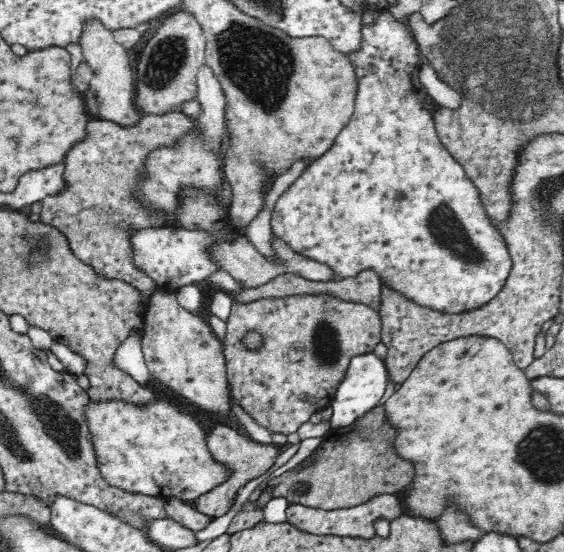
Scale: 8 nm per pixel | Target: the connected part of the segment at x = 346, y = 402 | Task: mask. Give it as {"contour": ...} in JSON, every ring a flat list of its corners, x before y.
{"contour":[[376,353,356,356,351,360,347,371,346,380,340,384,338,394,330,404,333,414,329,421,332,423,332,428,337,431,350,430,358,420,364,419,370,412,373,412,388,390,388,367,386,361]]}

